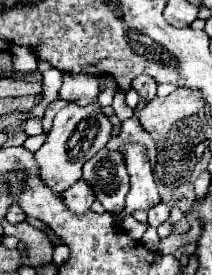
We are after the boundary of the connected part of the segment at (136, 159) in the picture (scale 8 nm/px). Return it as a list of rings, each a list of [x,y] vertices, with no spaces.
[[[128,143],[118,149],[124,157],[128,175],[130,175],[130,193],[126,197],[126,209],[123,214],[132,215],[134,211],[148,211],[160,203],[160,195],[152,177],[148,151],[142,143]]]

